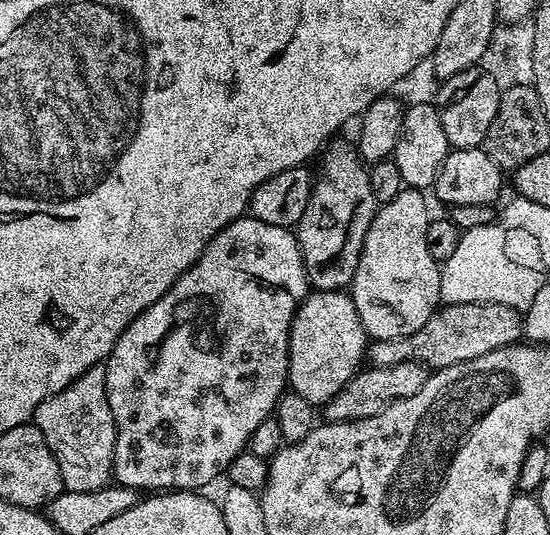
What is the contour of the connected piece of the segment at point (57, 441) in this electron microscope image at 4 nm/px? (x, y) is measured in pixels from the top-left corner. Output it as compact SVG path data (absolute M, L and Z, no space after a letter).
M103 364L86 370L74 383L38 403L34 423L58 459L67 491L98 491L113 480L116 424L106 399L106 371Z

